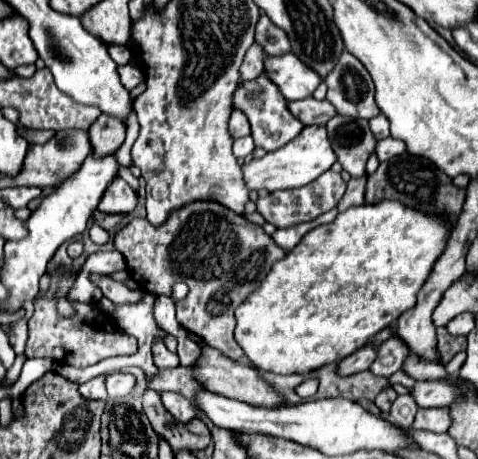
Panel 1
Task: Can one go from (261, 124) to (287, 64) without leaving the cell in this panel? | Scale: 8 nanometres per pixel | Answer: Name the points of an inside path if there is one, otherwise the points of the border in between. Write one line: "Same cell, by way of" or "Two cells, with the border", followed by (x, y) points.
Two cells, with the border (265, 72), (268, 74), (268, 77), (278, 86), (280, 93), (282, 93), (282, 95), (289, 102)

